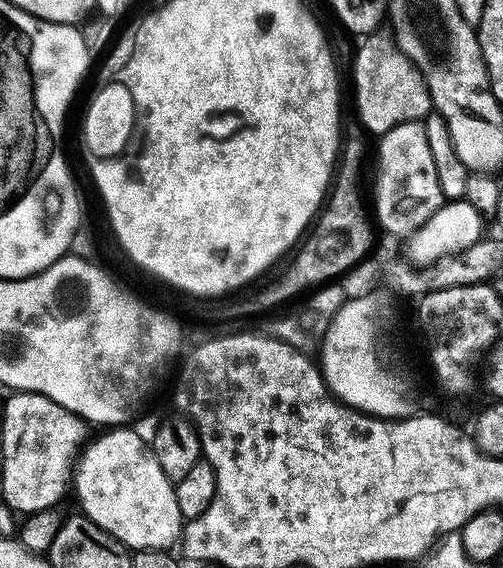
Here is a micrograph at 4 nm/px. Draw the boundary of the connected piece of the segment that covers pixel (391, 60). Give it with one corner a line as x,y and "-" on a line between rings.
374,33
368,37
362,38
360,43
361,48
358,49
357,56
353,59
353,95
357,98
357,115
361,118
362,125
365,126
367,130
374,131
374,136
379,137
400,123
416,123
424,120
425,116
433,111
433,102
429,97
429,87
425,84
425,78
422,75
422,72
420,70
417,72
416,69
413,68
412,65
409,64
408,61
405,60
395,48
393,48
392,41
389,39
384,39
384,37
381,36
381,33

